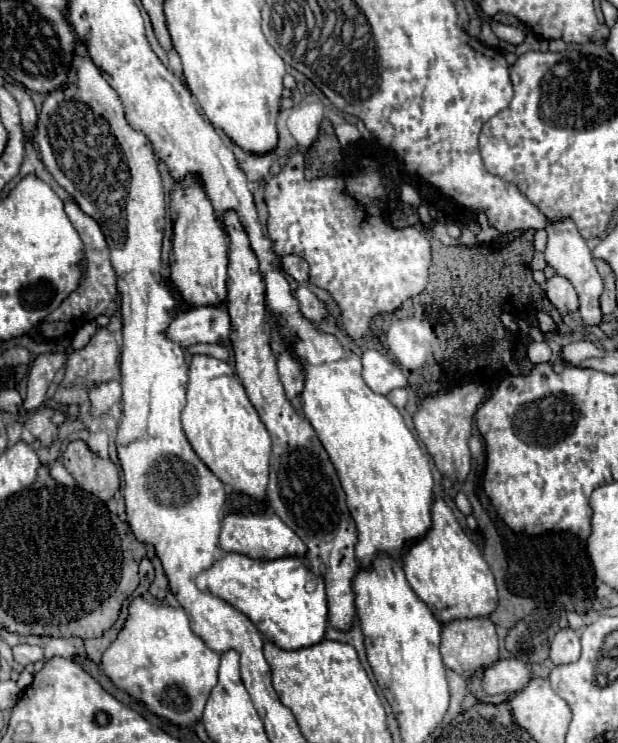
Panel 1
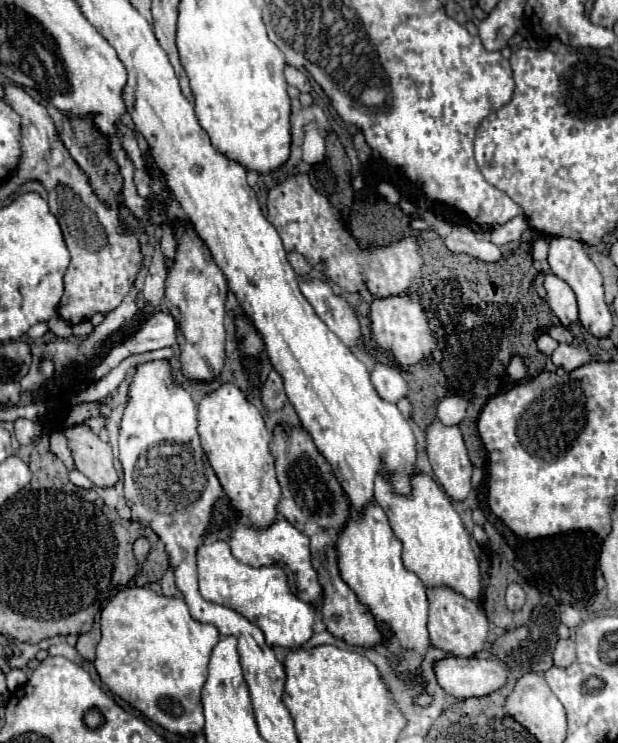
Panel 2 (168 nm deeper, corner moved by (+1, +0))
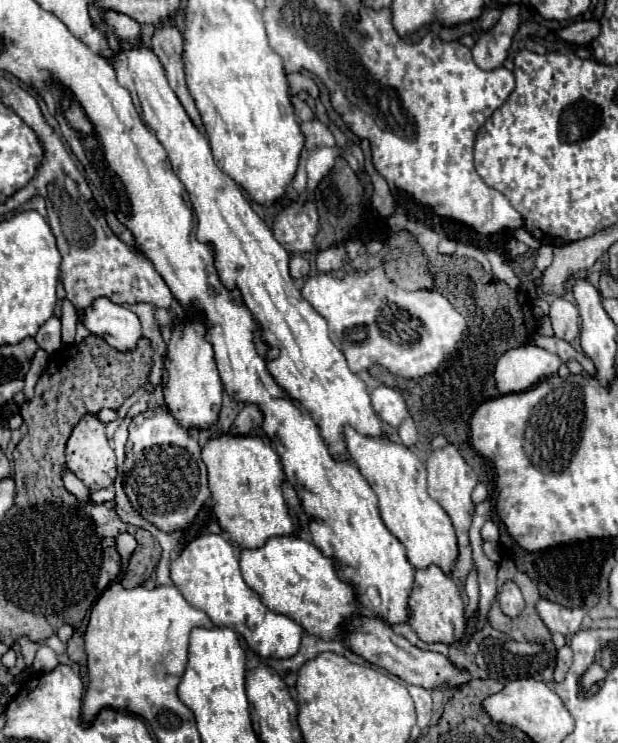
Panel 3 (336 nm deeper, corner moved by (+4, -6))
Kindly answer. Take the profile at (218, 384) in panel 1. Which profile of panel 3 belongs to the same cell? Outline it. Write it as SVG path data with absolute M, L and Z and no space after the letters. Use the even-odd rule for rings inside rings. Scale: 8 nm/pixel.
M220 435L218 439L210 439L208 445L202 449L202 461L208 467L208 489L214 499L214 515L218 519L218 525L238 545L238 549L258 549L270 537L300 533L298 521L290 515L290 509L282 495L282 483L286 475L276 451L266 441L262 441L260 437L232 439L232 435Z

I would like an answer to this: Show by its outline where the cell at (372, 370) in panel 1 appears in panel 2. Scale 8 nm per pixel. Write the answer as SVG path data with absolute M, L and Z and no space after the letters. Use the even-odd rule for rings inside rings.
M375 361L375 367L371 371L371 383L379 397L389 403L397 403L401 397L407 395L407 381L395 365L383 365Z

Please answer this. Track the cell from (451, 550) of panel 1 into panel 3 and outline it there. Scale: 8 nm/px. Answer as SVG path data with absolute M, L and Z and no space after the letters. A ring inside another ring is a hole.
M344 427L346 449L358 469L378 497L378 511L388 531L406 547L408 561L414 567L436 563L442 571L452 573L458 545L448 513L426 491L426 465L408 447L390 441L388 437L366 437L352 427Z

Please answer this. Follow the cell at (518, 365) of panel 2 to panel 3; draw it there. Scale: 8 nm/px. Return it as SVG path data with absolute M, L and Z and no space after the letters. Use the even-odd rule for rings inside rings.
M522 345L510 349L496 361L496 387L502 395L526 391L532 385L536 385L538 379L556 375L560 363L562 361L558 355L536 345Z

